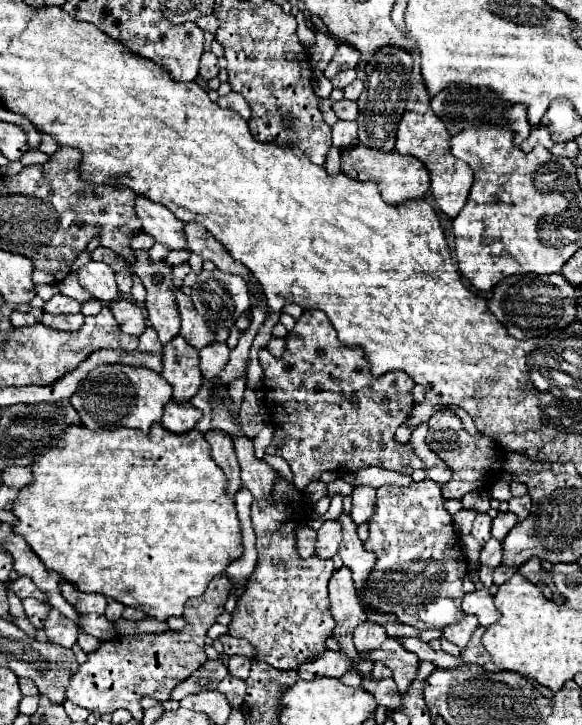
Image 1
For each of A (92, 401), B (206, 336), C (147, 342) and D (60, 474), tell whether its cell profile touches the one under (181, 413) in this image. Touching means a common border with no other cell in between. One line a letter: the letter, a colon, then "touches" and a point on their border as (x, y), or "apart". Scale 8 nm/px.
A: touches (163, 410)
B: apart
C: apart
D: touches (173, 432)

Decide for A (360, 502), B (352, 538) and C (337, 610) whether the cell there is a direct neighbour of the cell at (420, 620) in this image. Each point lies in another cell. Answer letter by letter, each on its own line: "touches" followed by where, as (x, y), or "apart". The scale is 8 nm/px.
A: touches (375, 505)
B: touches (373, 564)
C: touches (360, 600)

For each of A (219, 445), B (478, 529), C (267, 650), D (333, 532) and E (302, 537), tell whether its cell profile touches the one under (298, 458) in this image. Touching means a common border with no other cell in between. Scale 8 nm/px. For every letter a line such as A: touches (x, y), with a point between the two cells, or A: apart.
A: apart
B: apart
C: touches (298, 488)
D: apart
E: apart

